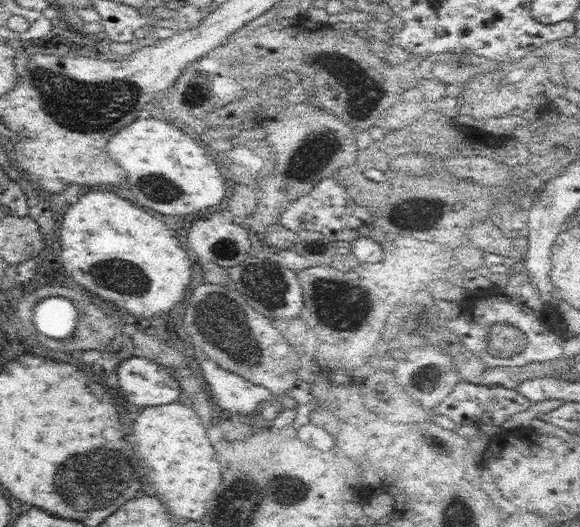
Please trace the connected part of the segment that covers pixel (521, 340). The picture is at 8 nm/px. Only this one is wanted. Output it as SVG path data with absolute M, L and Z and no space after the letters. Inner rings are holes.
M496 323L489 327L490 329L490 354L497 357L507 358L509 356L521 353L526 348L527 336L520 328L511 324Z

